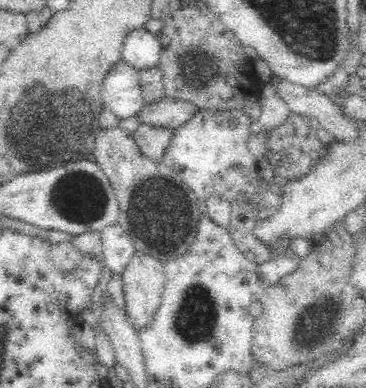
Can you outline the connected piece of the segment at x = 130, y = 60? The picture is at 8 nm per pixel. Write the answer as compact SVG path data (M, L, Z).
M141 28L129 33L122 47L122 59L139 71L159 68L161 52L158 36Z

